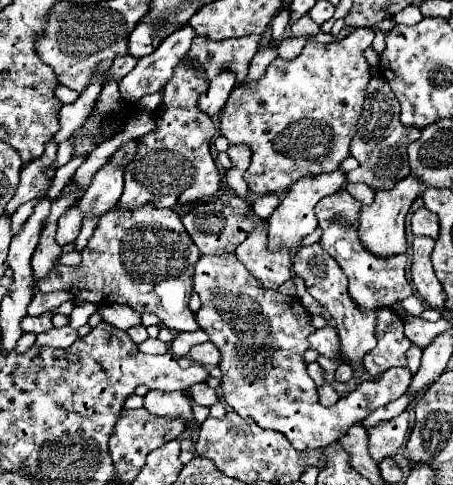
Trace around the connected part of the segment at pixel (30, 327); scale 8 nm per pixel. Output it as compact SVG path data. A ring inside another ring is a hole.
M54 313L40 315L40 317L24 317L22 329L24 329L26 333L36 333L36 335L38 335L38 333L44 333L44 331L48 331L48 329L52 327L52 323L50 323L52 315L54 315Z

